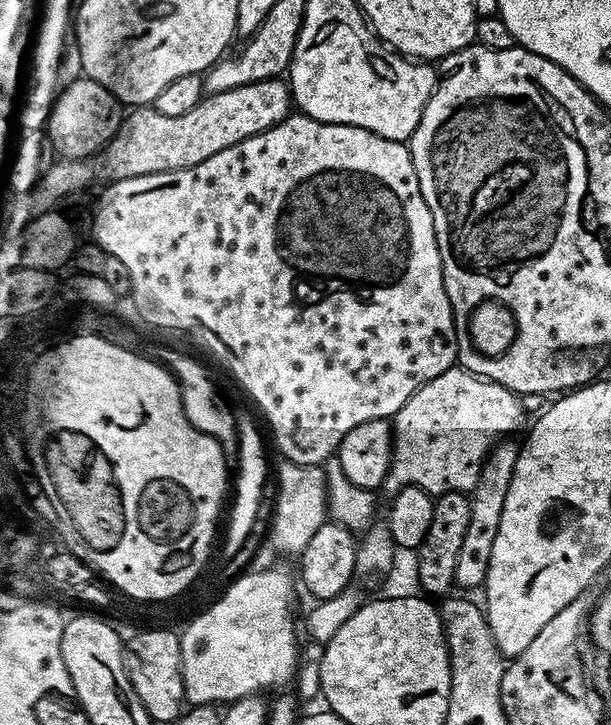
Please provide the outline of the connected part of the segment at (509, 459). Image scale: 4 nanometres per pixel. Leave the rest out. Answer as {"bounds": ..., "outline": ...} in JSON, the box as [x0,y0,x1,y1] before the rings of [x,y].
{"bounds":[455,438,520,590],"outline":[[[504,438],[499,442],[492,445],[490,451],[488,451],[488,456],[484,460],[484,465],[482,466],[482,470],[480,471],[480,477],[478,478],[478,482],[476,483],[475,488],[472,489],[470,493],[470,499],[472,502],[472,509],[470,510],[470,526],[466,526],[466,538],[462,538],[462,550],[458,554],[458,566],[456,567],[456,582],[455,587],[460,590],[468,590],[464,588],[476,588],[479,589],[481,585],[483,585],[484,579],[486,578],[486,574],[488,573],[488,567],[490,566],[490,550],[494,550],[494,538],[498,535],[498,522],[502,522],[502,506],[506,502],[506,490],[510,490],[510,478],[514,474],[514,466],[516,465],[516,459],[518,458],[518,454],[520,453],[520,444],[517,441],[512,441],[515,439],[512,438]]]}

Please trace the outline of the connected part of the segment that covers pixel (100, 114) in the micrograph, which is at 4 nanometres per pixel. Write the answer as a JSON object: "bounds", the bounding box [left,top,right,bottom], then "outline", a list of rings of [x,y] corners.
{"bounds":[46,78,122,160],"outline":[[[77,78],[63,89],[46,125],[52,147],[61,157],[77,160],[105,148],[120,129],[122,105],[116,95],[96,80]]]}

